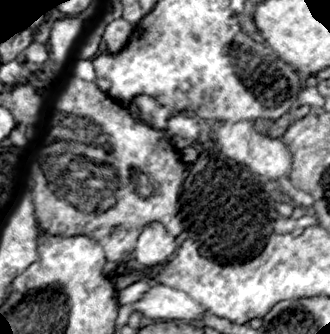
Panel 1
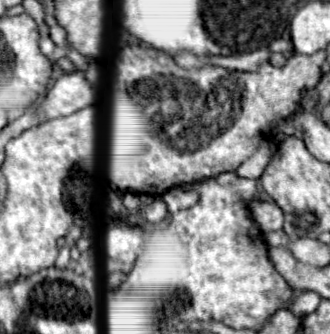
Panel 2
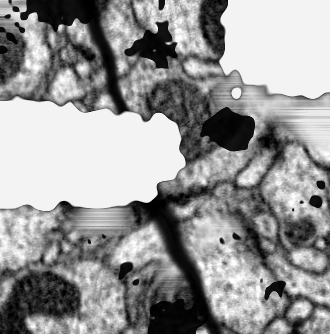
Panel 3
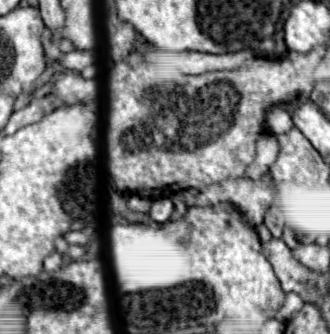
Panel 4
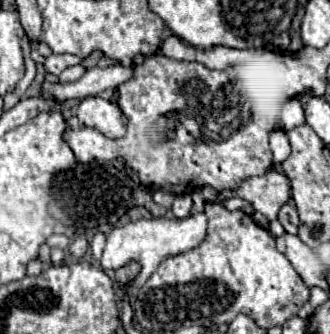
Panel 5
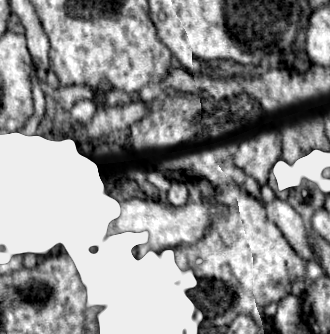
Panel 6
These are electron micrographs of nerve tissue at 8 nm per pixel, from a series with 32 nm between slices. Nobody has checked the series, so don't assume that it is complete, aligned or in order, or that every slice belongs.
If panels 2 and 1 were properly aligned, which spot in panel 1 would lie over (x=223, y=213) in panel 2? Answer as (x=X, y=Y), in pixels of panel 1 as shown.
(x=136, y=66)

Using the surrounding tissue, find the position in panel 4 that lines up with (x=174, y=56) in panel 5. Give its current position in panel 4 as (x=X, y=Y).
(x=147, y=61)

